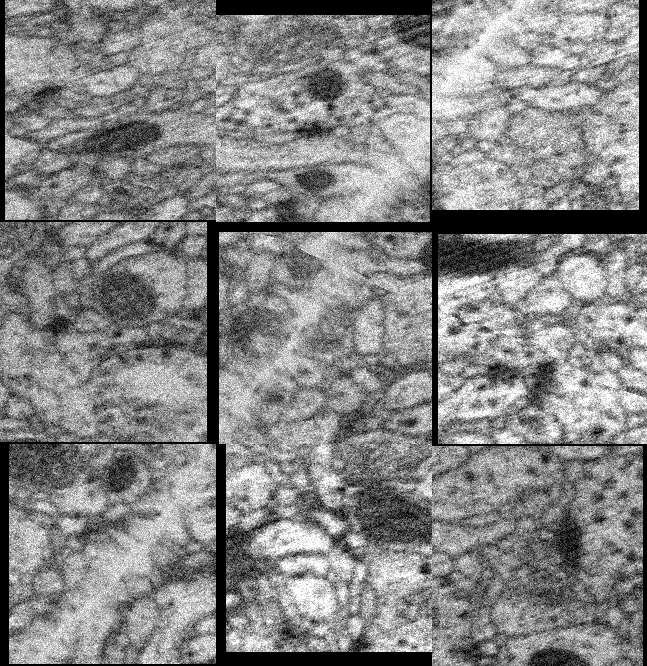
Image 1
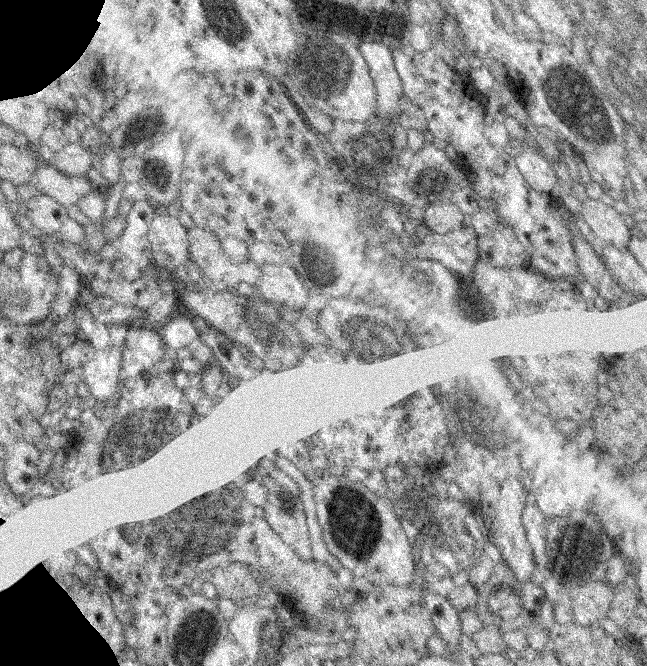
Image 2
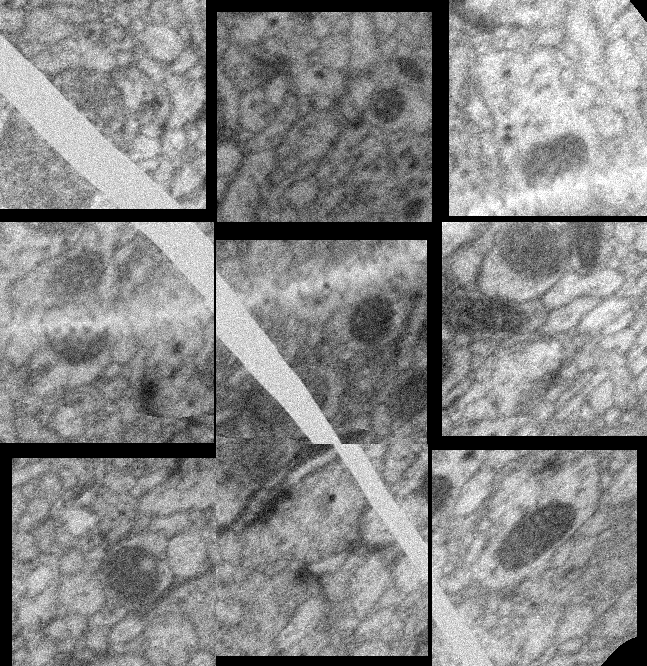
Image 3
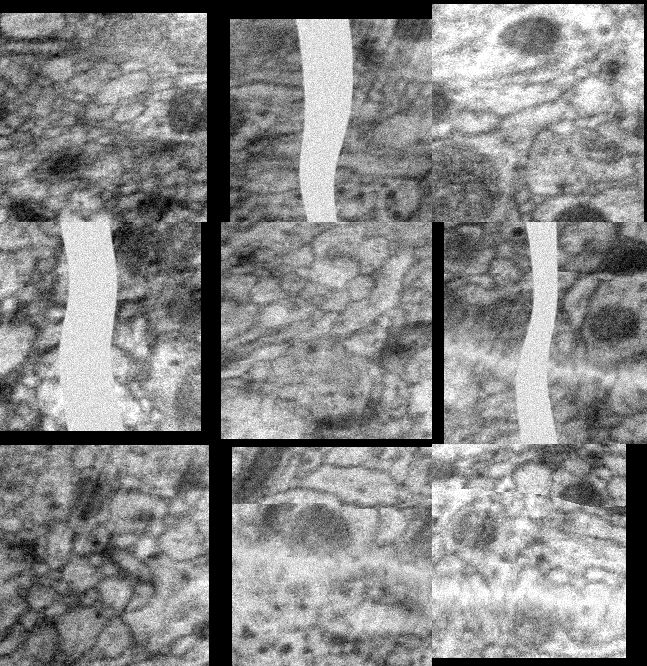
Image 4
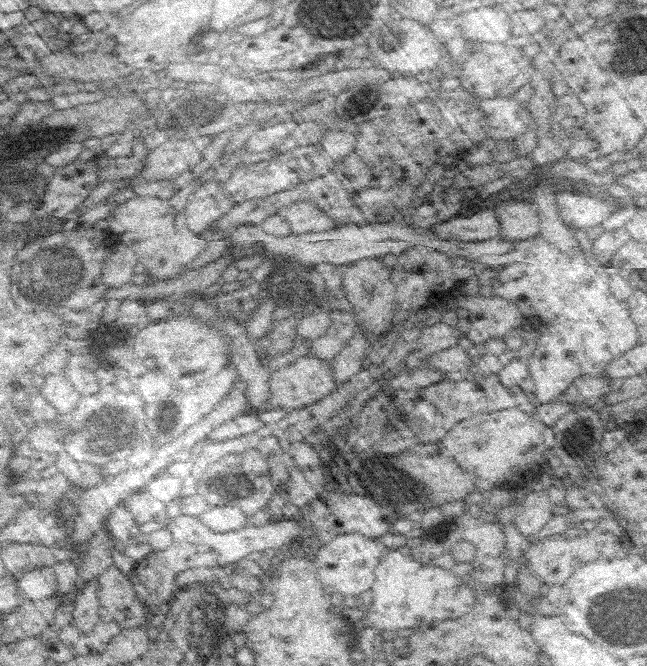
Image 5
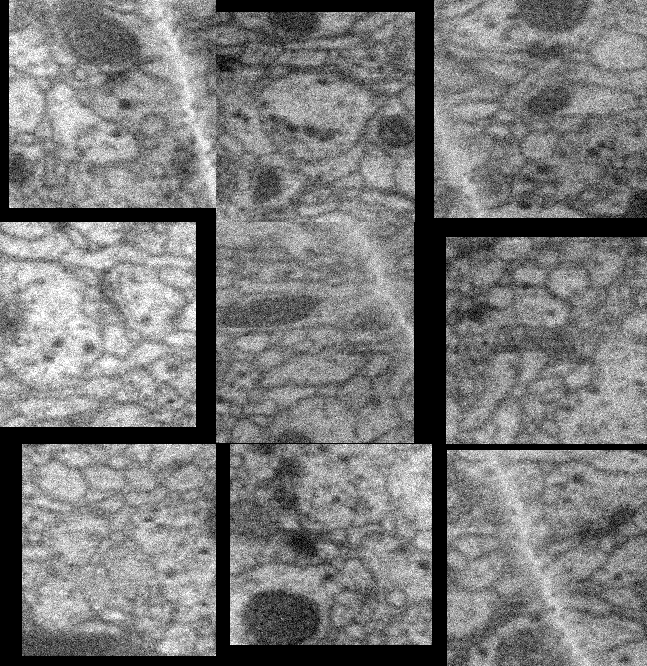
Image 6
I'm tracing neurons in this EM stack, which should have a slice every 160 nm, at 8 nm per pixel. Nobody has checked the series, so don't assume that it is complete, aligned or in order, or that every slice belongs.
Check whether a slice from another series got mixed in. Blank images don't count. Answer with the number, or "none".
none

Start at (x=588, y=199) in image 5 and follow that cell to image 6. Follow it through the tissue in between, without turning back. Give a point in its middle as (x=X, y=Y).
(x=101, y=227)

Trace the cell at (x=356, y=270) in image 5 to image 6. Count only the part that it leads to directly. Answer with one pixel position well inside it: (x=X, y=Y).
(x=526, y=479)

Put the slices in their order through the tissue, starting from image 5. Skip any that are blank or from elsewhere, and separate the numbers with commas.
5, 6, 1, 4, 2, 3

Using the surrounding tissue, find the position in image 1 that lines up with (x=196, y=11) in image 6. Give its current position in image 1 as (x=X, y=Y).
(x=473, y=515)

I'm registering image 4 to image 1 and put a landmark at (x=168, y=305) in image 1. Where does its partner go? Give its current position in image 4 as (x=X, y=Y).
(x=355, y=541)

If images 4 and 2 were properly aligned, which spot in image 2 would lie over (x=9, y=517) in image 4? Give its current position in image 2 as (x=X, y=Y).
(x=104, y=66)

